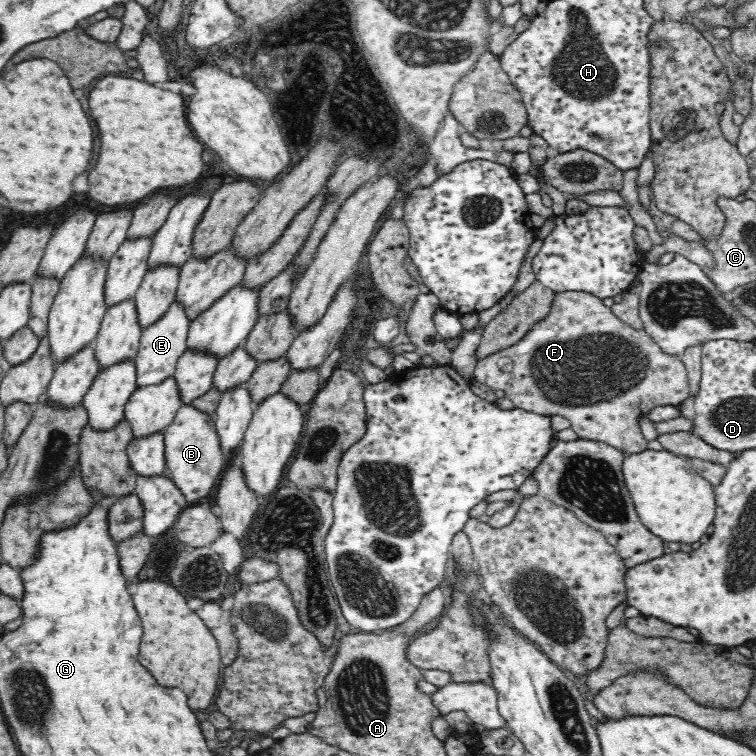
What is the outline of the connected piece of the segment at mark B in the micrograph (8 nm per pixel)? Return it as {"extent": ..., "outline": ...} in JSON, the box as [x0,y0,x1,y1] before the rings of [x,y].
{"extent":[164,404,226,505],"outline":[[[184,404],[177,412],[174,421],[164,428],[166,473],[184,493],[189,505],[198,504],[200,498],[210,496],[218,484],[226,465],[220,438],[216,431],[214,416],[210,416],[192,406]]]}

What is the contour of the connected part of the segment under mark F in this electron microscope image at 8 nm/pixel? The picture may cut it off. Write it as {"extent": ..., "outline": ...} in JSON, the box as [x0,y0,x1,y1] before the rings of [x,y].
{"extent":[473,292,691,454],"outline":[[[582,292],[555,293],[554,298],[552,298],[552,304],[550,304],[550,312],[544,318],[536,321],[536,324],[532,324],[530,330],[516,344],[508,345],[502,348],[502,350],[494,352],[494,354],[489,354],[484,358],[478,359],[476,366],[474,366],[473,376],[474,380],[486,384],[486,386],[490,386],[492,389],[503,390],[505,398],[510,399],[514,403],[515,408],[550,417],[564,417],[572,423],[571,428],[578,435],[578,439],[601,441],[622,452],[630,452],[630,454],[638,454],[640,451],[647,450],[647,441],[638,427],[638,420],[640,418],[647,417],[659,408],[672,407],[674,404],[682,403],[691,394],[687,370],[679,356],[666,354],[644,329],[632,328],[630,325],[622,322],[611,311],[610,307],[605,306],[601,298]]]}

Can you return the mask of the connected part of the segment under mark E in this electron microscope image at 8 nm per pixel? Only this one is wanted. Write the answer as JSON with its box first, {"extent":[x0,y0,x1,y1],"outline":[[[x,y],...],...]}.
{"extent":[135,300,191,386],"outline":[[[174,300],[172,305],[154,324],[142,327],[139,350],[135,356],[137,386],[160,384],[164,378],[172,376],[177,367],[177,360],[188,349],[187,334],[191,320],[181,300]]]}

